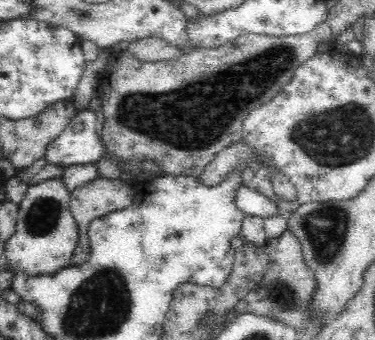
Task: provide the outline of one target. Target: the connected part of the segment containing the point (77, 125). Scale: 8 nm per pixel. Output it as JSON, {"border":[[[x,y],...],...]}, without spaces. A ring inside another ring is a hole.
{"border":[[[91,106],[76,111],[67,126],[53,142],[47,144],[42,155],[49,165],[71,167],[97,163],[104,154],[110,156],[95,133],[95,110]]]}

